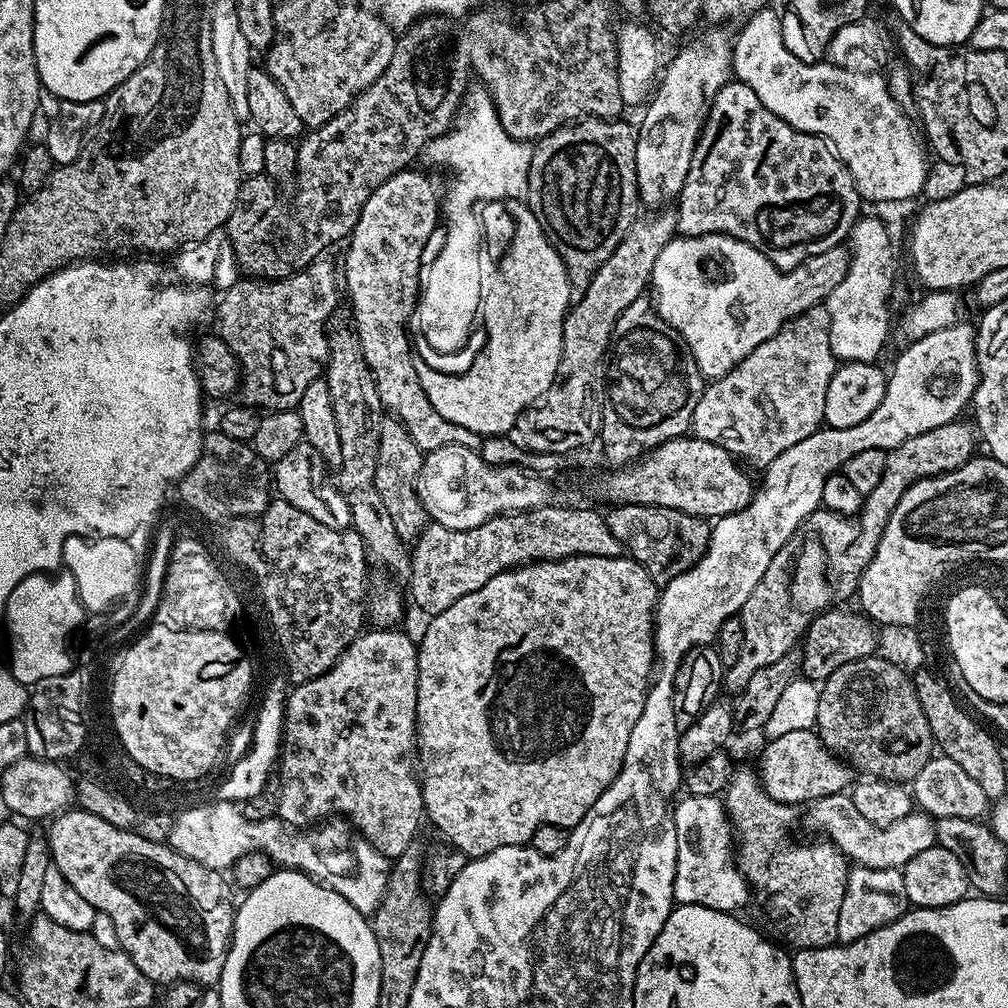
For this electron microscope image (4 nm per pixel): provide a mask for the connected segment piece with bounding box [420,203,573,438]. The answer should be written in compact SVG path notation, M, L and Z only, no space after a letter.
M527 203L517 208L517 212L517 237L513 240L510 255L504 260L503 273L498 276L492 297L486 301L488 341L485 342L484 349L461 376L435 372L426 366L420 368L422 390L426 390L430 406L434 406L434 410L438 410L438 414L442 414L446 422L458 422L458 426L466 426L466 430L474 430L482 438L500 436L503 432L511 433L515 429L516 419L523 414L524 409L532 407L546 394L548 387L556 383L562 358L564 319L568 317L568 309L573 303L566 266L558 250L554 250L548 235L544 233L544 227Z

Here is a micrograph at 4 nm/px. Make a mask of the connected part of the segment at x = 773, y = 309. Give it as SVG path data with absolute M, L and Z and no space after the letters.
M717 232L705 236L677 235L662 250L662 254L658 254L650 288L651 291L656 291L654 307L657 314L671 324L673 333L684 341L704 377L716 381L728 371L734 370L755 347L778 334L788 320L827 301L834 286L846 278L849 259L849 249L841 246L826 250L796 268L785 270L774 266L774 262L770 262L762 250L733 236Z

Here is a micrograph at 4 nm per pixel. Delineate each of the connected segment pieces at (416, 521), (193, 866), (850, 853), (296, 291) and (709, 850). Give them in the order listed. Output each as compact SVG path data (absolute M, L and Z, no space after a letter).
M386 418L382 422L378 438L378 470L374 474L374 482L378 486L378 494L382 494L382 502L390 519L394 521L394 530L398 530L398 538L405 542L415 542L430 523L422 502L416 497L416 480L420 476L424 458L425 453L420 451L399 420Z
M77 806L59 813L47 825L46 831L49 850L52 852L52 863L55 868L64 875L66 882L70 882L70 886L74 886L74 890L78 890L78 894L82 894L82 898L86 898L86 902L90 902L90 906L94 906L97 912L107 914L110 922L114 922L114 931L118 933L120 948L131 958L134 966L138 966L138 970L142 970L142 974L146 974L146 978L150 978L152 983L157 986L175 984L178 980L189 980L191 984L201 986L219 985L220 975L226 966L228 947L232 945L232 926L234 923L232 888L224 881L225 873L223 871L202 866L202 862L194 862L190 858L178 854L167 843L150 842L146 838L142 838L139 831L112 826L105 819L98 818L97 814L84 812L83 809Z
M847 791L813 800L807 809L808 820L838 851L847 856L853 865L861 868L899 868L903 870L922 850L937 847L936 820L927 812L913 810L906 818L898 818L890 826L874 826L866 819L858 806L854 806Z
M321 258L312 261L298 272L293 272L287 280L258 280L241 278L234 286L223 289L214 320L220 323L218 334L230 346L234 358L240 363L239 395L244 395L243 403L260 410L286 412L299 405L302 394L310 382L321 379L328 367L328 329L337 311L336 284L338 288L338 268Z
M681 795L672 808L672 821L678 834L678 866L674 870L675 903L701 904L719 912L735 913L740 910L736 908L747 902L750 885L744 879L734 855L734 828L731 828L733 825L725 801L719 795Z

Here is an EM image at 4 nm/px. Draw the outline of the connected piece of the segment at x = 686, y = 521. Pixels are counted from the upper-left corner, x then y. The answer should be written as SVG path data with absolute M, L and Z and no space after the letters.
M619 504L612 508L604 516L610 534L618 539L631 559L647 570L658 586L669 584L678 574L692 568L708 548L711 525L705 517L645 504Z

